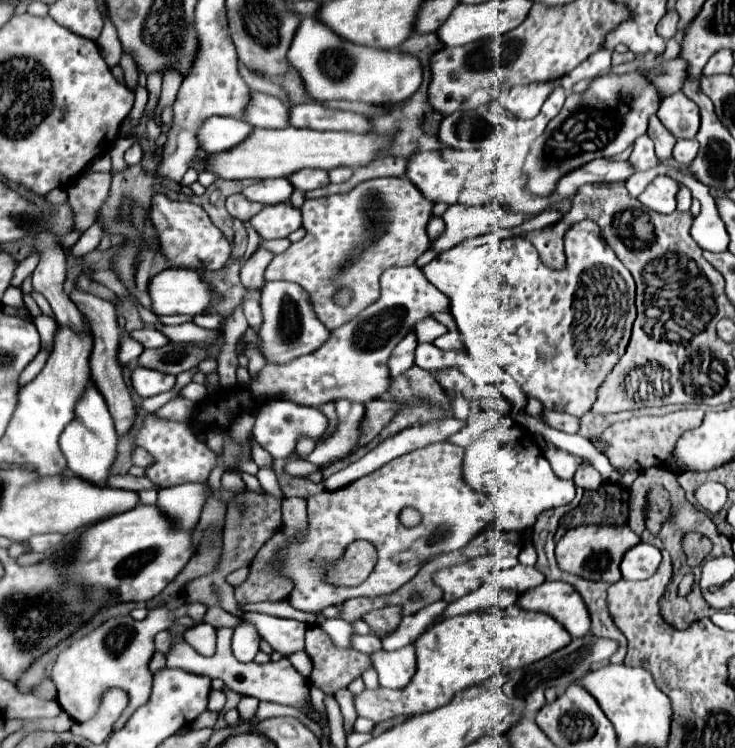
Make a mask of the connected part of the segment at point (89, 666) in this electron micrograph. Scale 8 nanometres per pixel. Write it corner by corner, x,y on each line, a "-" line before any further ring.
183,605
177,611
167,611
163,607
151,609
149,615
143,621
135,621
133,617
115,617
105,621
99,629
83,635
75,643
71,643
69,649
65,649
57,663
51,669
51,679
57,685
57,701
63,707
63,711
75,719
75,721
87,721
93,717
99,697
109,687
121,687
129,695
129,703
121,717
115,721
113,731
121,729
125,721
131,717
131,713
137,709
137,705
143,705
151,693
151,671
149,671
149,659
155,653
153,637
159,631
165,631
173,625
177,617
183,617

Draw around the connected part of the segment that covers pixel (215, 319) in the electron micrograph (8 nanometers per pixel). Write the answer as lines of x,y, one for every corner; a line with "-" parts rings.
201,313
201,315
197,315
197,317
193,319
193,323
203,325
203,327
207,327
207,329
217,329
223,321
225,321
225,317
219,315
219,313

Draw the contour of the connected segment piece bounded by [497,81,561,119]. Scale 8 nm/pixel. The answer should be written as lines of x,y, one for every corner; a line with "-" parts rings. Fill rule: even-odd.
551,81
551,85
517,85
499,93
497,101
519,119
533,119
539,113
543,101
549,97
551,89
559,85
561,81

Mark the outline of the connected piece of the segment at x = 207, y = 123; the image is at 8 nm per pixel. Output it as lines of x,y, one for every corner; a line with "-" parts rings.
209,117
197,129
199,149
207,153
227,151
251,133
251,125
231,117

